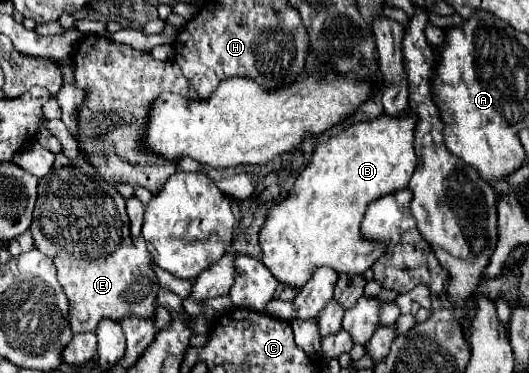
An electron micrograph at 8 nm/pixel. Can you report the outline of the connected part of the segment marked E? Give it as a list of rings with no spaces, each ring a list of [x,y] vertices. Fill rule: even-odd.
[[[58,153],[52,171],[38,183],[38,201],[34,207],[30,233],[34,237],[34,247],[48,255],[58,269],[58,281],[70,301],[70,327],[74,335],[86,331],[94,333],[102,319],[122,321],[128,315],[140,315],[144,319],[154,315],[156,293],[160,285],[152,271],[152,257],[146,249],[146,243],[142,237],[130,235],[124,203],[126,201],[122,195],[110,183],[106,183],[82,157],[66,159],[62,153]]]

